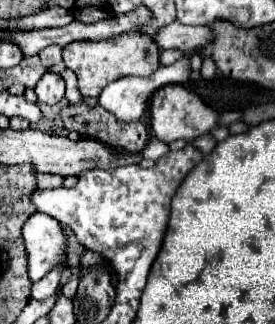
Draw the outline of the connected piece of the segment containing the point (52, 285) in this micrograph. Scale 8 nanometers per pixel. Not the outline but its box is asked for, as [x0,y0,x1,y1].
[32,259,66,299]

